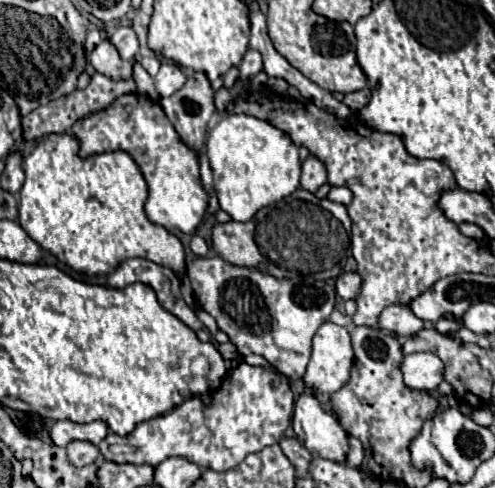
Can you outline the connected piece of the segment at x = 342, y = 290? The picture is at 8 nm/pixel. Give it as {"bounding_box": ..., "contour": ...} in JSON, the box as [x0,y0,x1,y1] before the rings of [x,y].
{"bounding_box":[336,271,362,301],"contour":[[[356,271],[352,273],[342,273],[336,281],[336,291],[338,295],[348,301],[348,299],[356,299],[360,293],[360,285],[362,285],[362,277],[358,277]]]}

